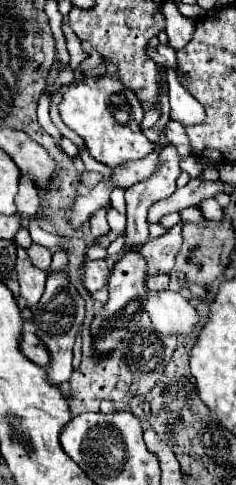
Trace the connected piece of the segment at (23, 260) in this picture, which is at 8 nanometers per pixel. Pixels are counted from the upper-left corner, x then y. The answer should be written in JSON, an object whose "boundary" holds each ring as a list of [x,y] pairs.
{"boundary":[[[18,247],[16,249],[16,271],[18,271],[18,281],[20,281],[20,293],[22,297],[28,301],[28,307],[34,307],[42,293],[44,293],[44,283],[46,283],[46,271],[36,269],[30,261],[28,261],[28,253]]]}

